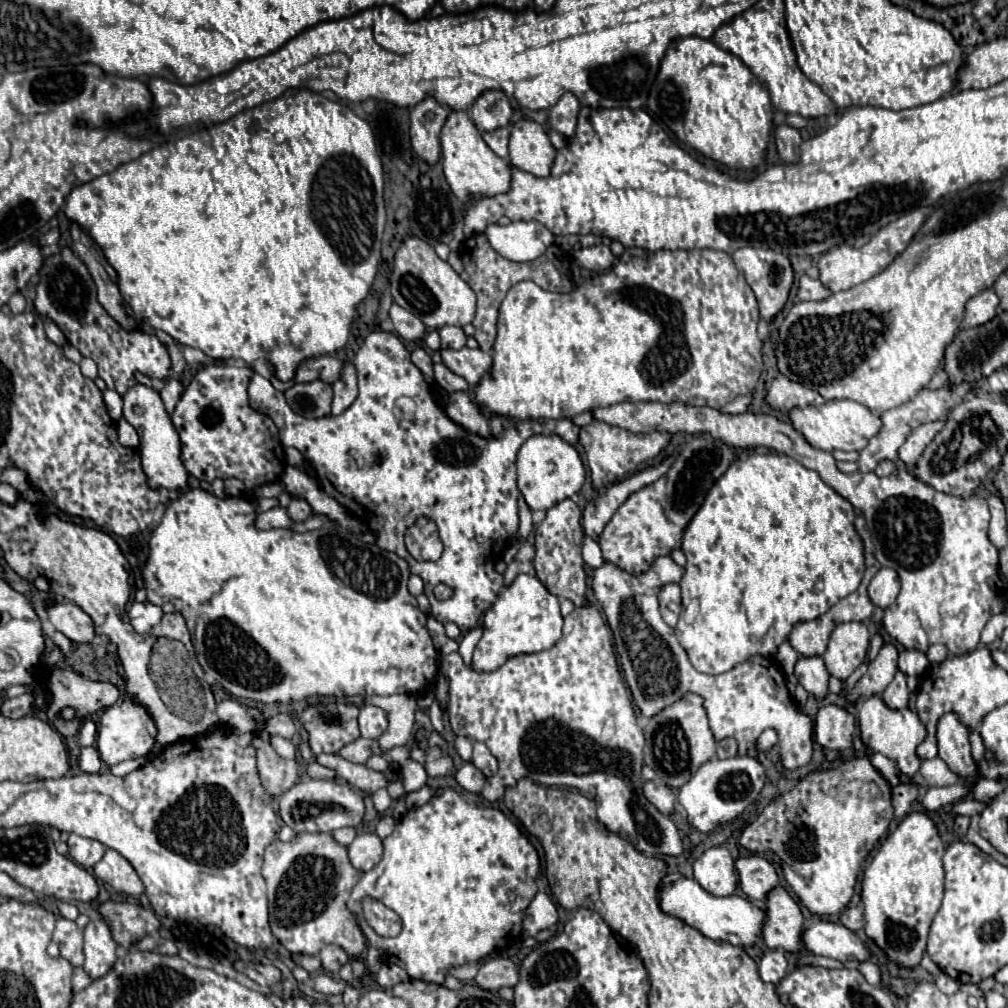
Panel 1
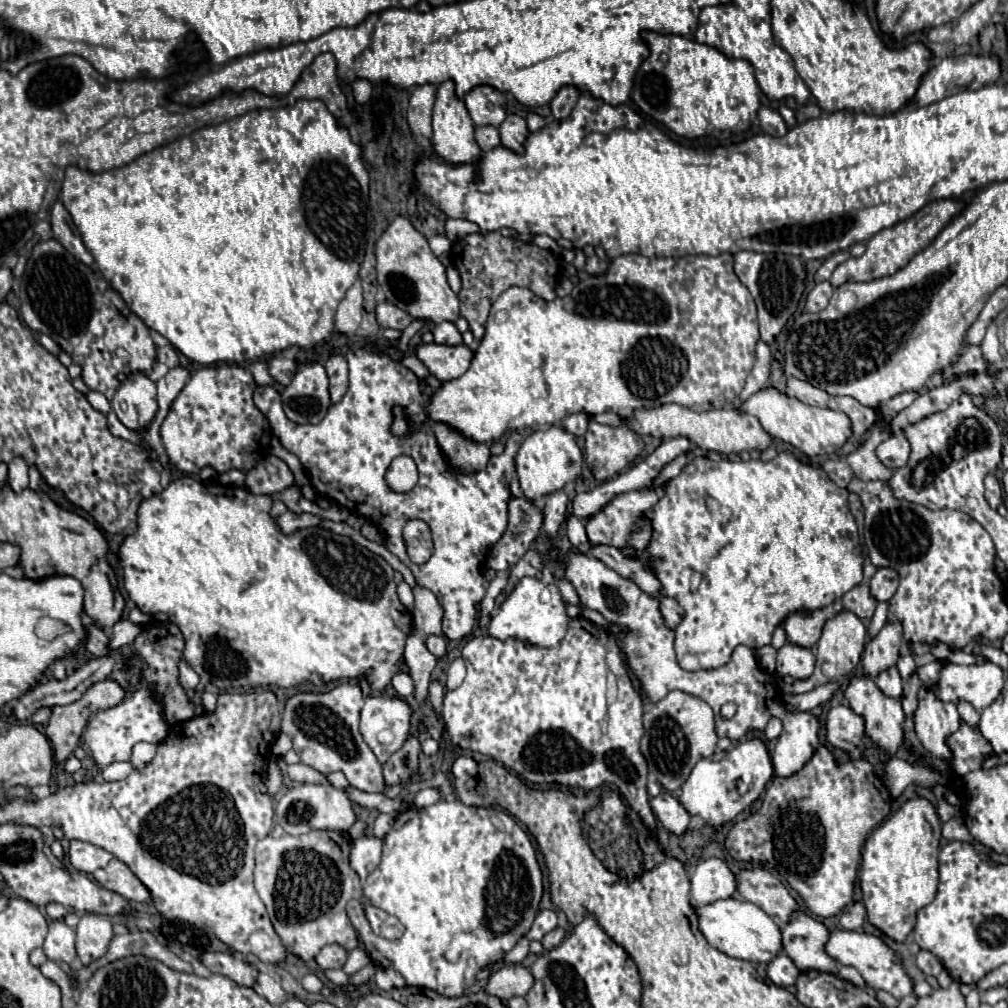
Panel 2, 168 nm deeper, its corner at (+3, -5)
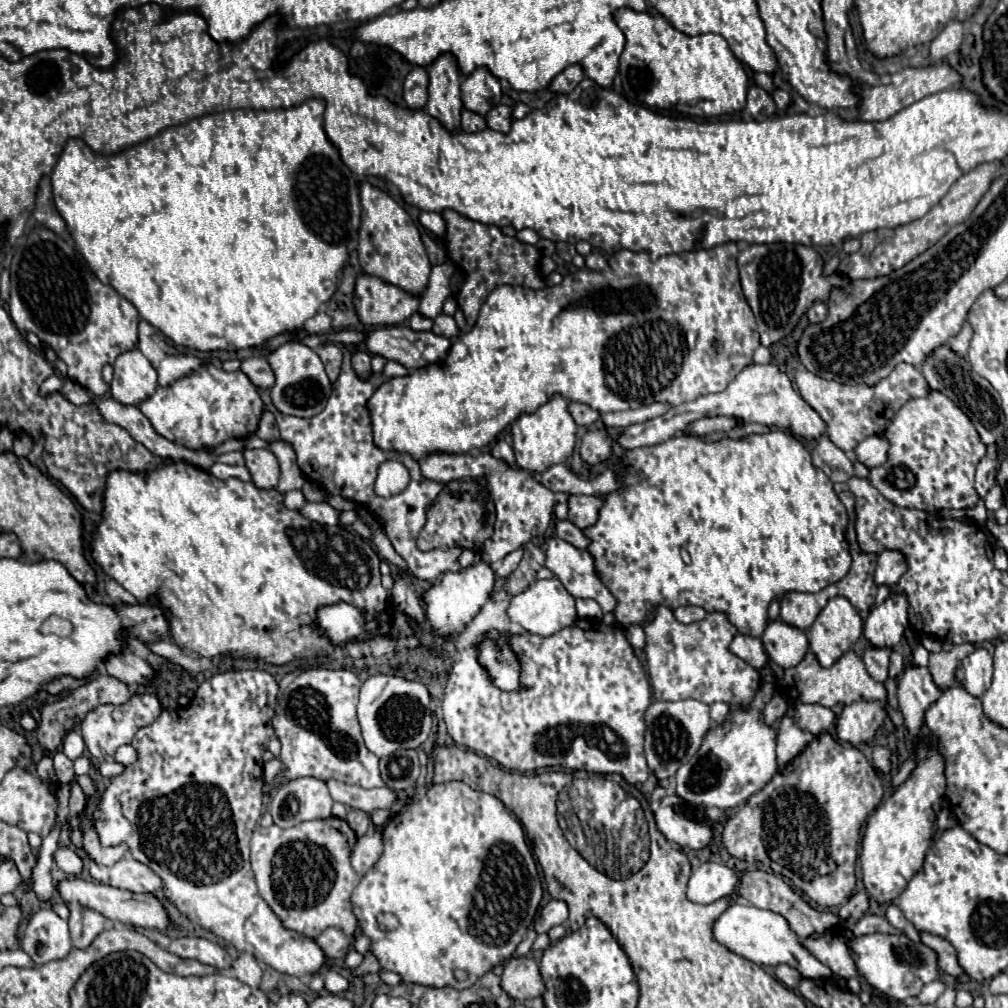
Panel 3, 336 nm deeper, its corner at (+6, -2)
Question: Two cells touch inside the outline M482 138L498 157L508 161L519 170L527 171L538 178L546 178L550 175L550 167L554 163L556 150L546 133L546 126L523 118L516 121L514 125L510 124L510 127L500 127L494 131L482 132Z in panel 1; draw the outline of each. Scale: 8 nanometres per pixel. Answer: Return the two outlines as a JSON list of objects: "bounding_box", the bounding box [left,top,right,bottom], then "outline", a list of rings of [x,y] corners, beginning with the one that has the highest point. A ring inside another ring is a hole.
[{"bounding_box":[509,118,555,178],"outline":[[[527,118],[510,124],[509,164],[538,178],[546,178],[555,156],[546,126]]]},{"bounding_box":[482,127,510,161],"outline":[[[500,127],[494,131],[482,132],[482,138],[498,157],[504,161],[509,160],[510,127]]]}]

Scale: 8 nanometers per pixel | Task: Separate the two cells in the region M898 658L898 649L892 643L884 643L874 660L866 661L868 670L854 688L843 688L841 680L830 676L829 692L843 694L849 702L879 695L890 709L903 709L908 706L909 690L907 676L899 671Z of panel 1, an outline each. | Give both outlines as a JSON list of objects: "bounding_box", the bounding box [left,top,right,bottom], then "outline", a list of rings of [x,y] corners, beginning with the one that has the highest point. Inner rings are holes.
[{"bounding_box":[829,643,899,702],"outline":[[[884,643],[874,660],[866,661],[868,670],[851,690],[842,687],[838,678],[829,677],[829,692],[843,694],[849,702],[856,702],[861,697],[882,696],[882,692],[899,671],[899,652],[892,643]]]},{"bounding_box":[881,671,909,710],"outline":[[[897,671],[892,682],[882,692],[881,699],[890,709],[897,710],[908,706],[909,690],[906,685],[906,677],[902,671]]]}]

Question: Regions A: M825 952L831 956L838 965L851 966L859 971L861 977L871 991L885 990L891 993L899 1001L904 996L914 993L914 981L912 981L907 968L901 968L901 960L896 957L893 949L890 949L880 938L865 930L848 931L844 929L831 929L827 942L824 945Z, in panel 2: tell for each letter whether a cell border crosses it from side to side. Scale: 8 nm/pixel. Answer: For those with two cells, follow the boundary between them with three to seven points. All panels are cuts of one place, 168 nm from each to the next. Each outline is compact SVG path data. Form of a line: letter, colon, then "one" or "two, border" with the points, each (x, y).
A: one

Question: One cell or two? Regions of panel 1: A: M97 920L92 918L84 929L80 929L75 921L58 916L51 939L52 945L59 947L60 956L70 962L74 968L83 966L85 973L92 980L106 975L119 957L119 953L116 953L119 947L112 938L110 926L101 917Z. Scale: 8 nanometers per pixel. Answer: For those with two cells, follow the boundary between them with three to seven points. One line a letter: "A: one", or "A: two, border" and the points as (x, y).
A: two, border (83, 929), (82, 947), (83, 965)

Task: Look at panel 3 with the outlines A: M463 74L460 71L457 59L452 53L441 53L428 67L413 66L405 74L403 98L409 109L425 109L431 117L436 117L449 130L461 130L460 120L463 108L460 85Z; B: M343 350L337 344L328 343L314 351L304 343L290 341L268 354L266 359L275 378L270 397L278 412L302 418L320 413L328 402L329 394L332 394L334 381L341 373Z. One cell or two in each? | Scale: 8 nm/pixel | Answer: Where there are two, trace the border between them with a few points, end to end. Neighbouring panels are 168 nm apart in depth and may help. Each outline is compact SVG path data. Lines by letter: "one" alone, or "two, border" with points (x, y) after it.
A: two, border (427, 68), (427, 99), (424, 102), (423, 108)
B: two, border (314, 352), (321, 360), (327, 377), (332, 384)

